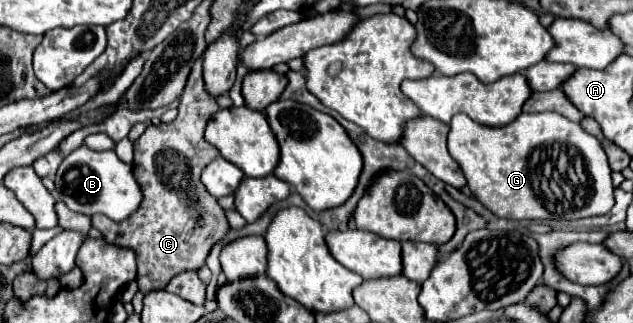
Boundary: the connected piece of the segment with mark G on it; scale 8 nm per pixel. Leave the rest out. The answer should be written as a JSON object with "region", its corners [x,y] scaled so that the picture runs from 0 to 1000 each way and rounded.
{"region":[[[878,347],[821,353],[812,378],[787,396],[755,384],[733,353],[720,353],[711,378],[708,471],[724,502],[746,607],[790,675],[907,681],[907,675],[957,663],[970,638],[970,607],[967,607],[970,576],[964,551],[964,514],[948,440],[929,409],[923,409],[910,378],[900,378],[897,365]]]}

